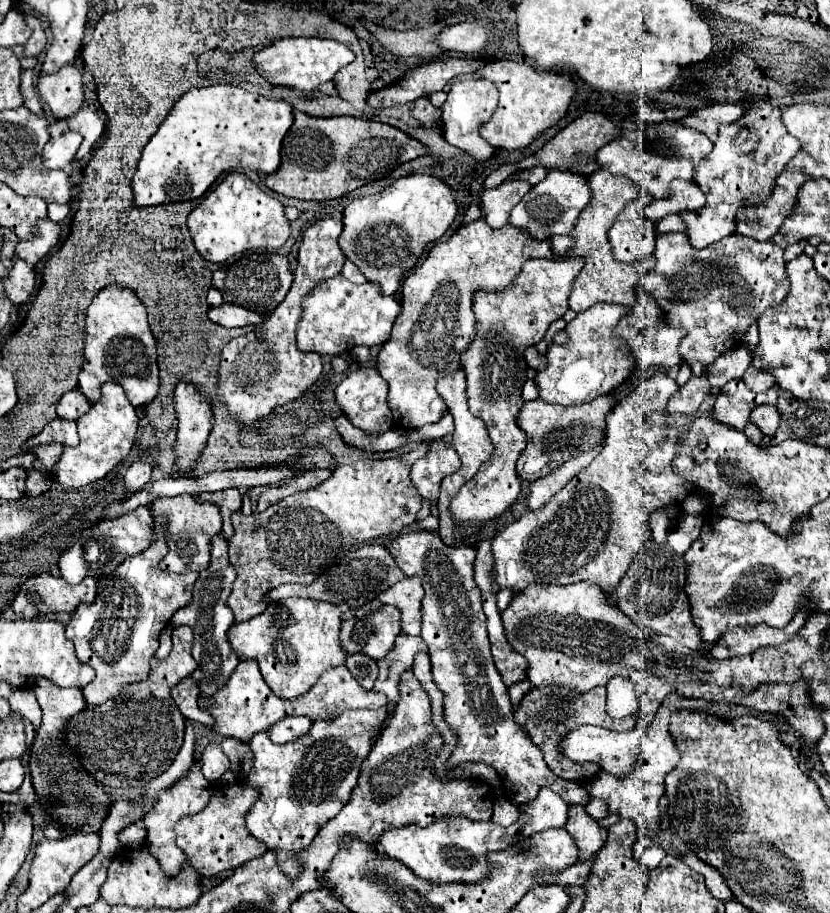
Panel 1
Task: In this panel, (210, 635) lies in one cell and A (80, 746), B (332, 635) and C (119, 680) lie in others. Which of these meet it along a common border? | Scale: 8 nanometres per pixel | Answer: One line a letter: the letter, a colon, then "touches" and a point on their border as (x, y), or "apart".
A: touches (192, 645)
B: touches (230, 643)
C: touches (187, 604)

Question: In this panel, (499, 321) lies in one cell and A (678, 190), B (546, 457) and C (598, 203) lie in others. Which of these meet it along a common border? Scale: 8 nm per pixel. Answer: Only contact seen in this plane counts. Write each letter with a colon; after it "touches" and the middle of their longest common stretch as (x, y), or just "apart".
A: apart
B: touches (525, 442)
C: touches (575, 279)

